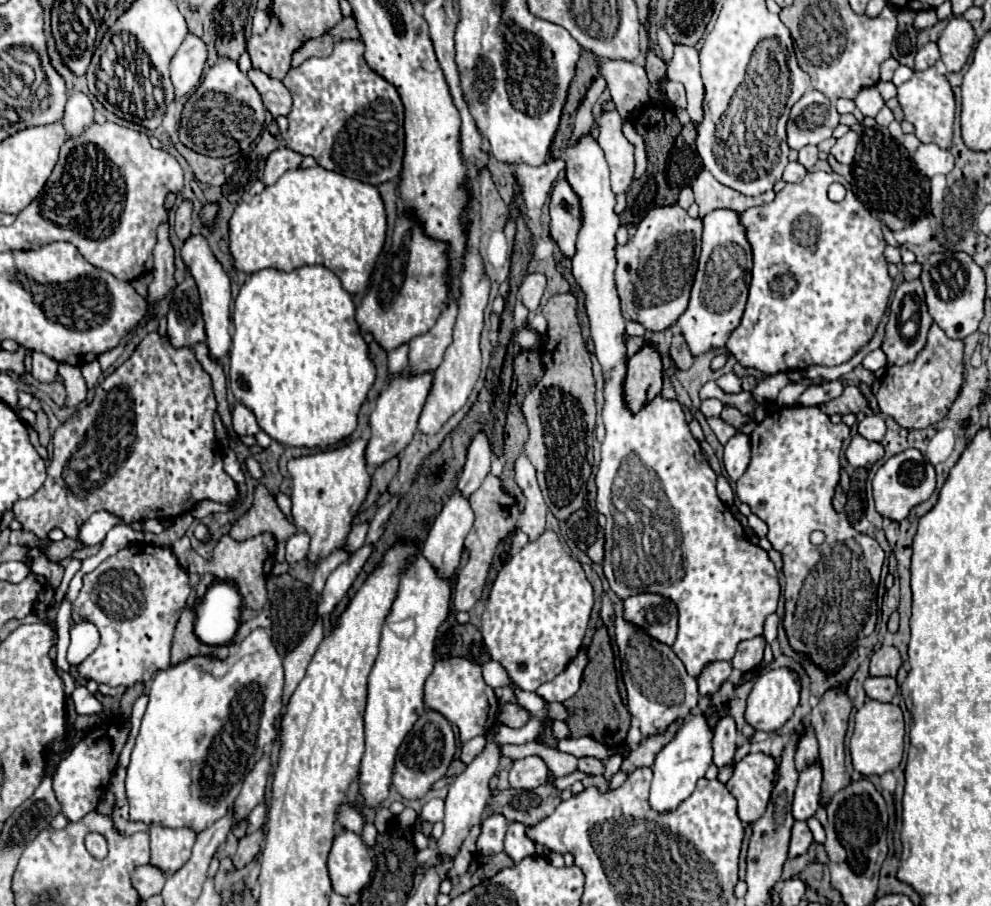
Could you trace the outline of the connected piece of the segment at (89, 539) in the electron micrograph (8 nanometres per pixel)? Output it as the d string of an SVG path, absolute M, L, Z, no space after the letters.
M94 512L78 530L78 542L84 546L94 546L104 540L108 530L116 526L120 520L108 512Z

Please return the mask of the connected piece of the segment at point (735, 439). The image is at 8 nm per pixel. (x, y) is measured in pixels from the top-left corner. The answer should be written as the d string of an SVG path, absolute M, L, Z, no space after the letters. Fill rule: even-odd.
M736 432L724 444L724 468L732 482L736 482L748 468L750 462L750 438L742 432Z

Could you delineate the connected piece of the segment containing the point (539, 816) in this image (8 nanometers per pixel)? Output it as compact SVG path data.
M550 782L538 786L536 790L502 790L496 792L496 784L490 784L492 796L488 800L492 814L502 814L508 820L518 820L526 826L532 826L554 812L554 808L561 802L560 792Z

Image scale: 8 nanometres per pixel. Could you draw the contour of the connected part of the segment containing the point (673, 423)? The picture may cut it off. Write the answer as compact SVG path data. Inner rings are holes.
M582 134L576 142L570 142L568 148L566 148L566 156L564 156L564 162L566 162L566 180L570 182L572 190L578 194L578 200L580 200L580 206L582 206L582 226L578 230L578 240L576 240L576 254L572 258L572 274L578 282L578 286L582 288L584 296L586 296L586 314L588 314L588 320L590 320L590 336L592 336L592 342L594 342L594 354L602 366L602 376L604 376L604 408L602 408L602 420L604 420L604 426L606 426L606 438L602 442L602 450L600 450L600 466L598 466L598 474L596 474L596 486L598 486L598 500L596 500L596 508L598 512L602 512L608 522L604 526L604 536L606 536L606 542L604 542L604 576L610 584L610 588L614 590L614 594L620 598L620 600L626 600L634 594L644 594L644 592L650 592L650 594L660 594L664 598L670 598L676 608L678 608L678 638L676 642L672 644L672 650L674 654L684 662L688 674L692 678L698 678L698 674L712 662L718 662L718 660L732 660L734 652L736 652L736 646L742 642L742 640L748 640L748 638L754 638L754 636L762 636L762 626L764 626L764 620L768 614L776 612L776 606L778 606L778 598L780 598L780 584L778 584L778 572L772 564L772 560L768 558L768 554L752 544L746 534L744 534L744 528L742 524L734 518L734 514L730 510L726 510L724 502L718 498L716 494L716 474L712 472L710 464L706 462L706 458L702 456L702 450L700 450L700 444L698 440L690 434L690 428L688 428L688 422L684 418L684 410L682 406L676 402L676 400L668 400L664 398L662 394L658 394L654 400L650 400L638 414L632 414L632 410L628 408L626 404L626 398L624 398L624 378L626 378L626 340L628 340L628 334L626 334L626 320L622 318L622 312L620 312L620 298L618 298L618 292L616 292L616 286L614 286L614 270L616 270L616 258L614 258L614 248L616 248L616 232L620 228L620 220L614 212L614 204L616 204L616 196L614 192L610 190L610 172L608 172L608 164L604 160L604 154L602 154L602 148L600 144L596 142L596 138L592 134Z

